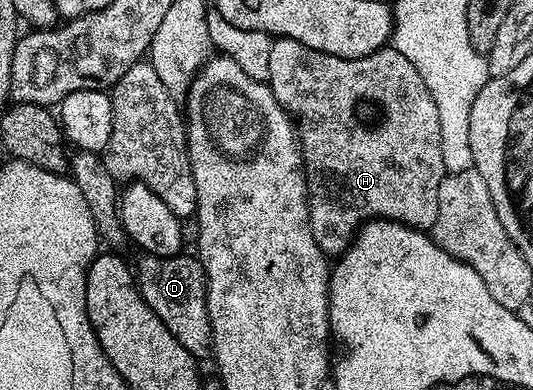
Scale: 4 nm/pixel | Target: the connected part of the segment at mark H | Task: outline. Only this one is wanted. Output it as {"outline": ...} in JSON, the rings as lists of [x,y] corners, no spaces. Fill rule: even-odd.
{"outline":[[[275,38],[273,48],[269,51],[269,85],[273,96],[282,104],[284,110],[291,115],[299,135],[299,150],[303,153],[303,173],[307,176],[307,207],[311,217],[313,236],[317,244],[328,256],[338,256],[351,244],[351,239],[359,232],[359,227],[372,218],[387,218],[391,222],[400,222],[406,226],[413,226],[416,230],[430,231],[437,220],[437,188],[441,188],[441,180],[447,173],[443,157],[441,156],[441,120],[437,116],[437,104],[425,88],[425,80],[421,80],[421,72],[401,56],[393,48],[374,50],[369,56],[360,58],[342,58],[325,52],[317,52],[305,44],[292,38]],[[370,104],[380,114],[376,126],[367,126],[366,121],[359,117],[359,107]]]}

